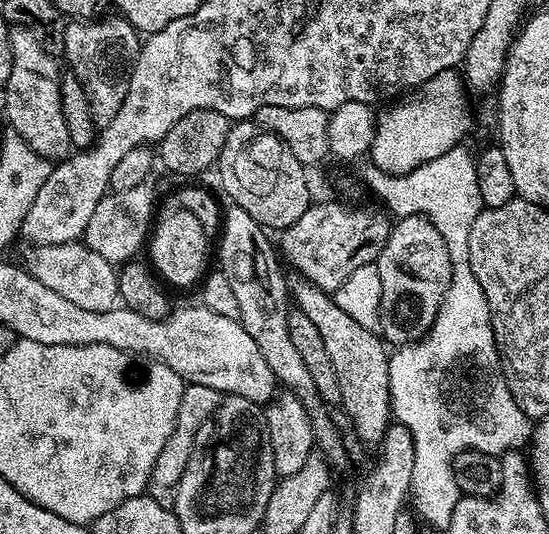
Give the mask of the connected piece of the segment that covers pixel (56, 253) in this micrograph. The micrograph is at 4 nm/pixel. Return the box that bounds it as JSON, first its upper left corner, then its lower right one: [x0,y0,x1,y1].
[21,241,120,312]

